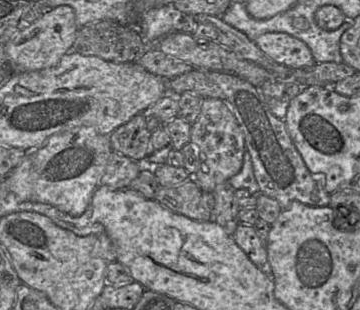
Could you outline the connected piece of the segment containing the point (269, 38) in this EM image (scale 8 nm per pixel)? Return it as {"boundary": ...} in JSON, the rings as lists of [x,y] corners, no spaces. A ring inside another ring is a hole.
{"boundary":[[[268,32],[260,35],[255,40],[256,45],[271,59],[289,68],[312,66],[315,63],[310,48],[297,37],[284,32]]]}

